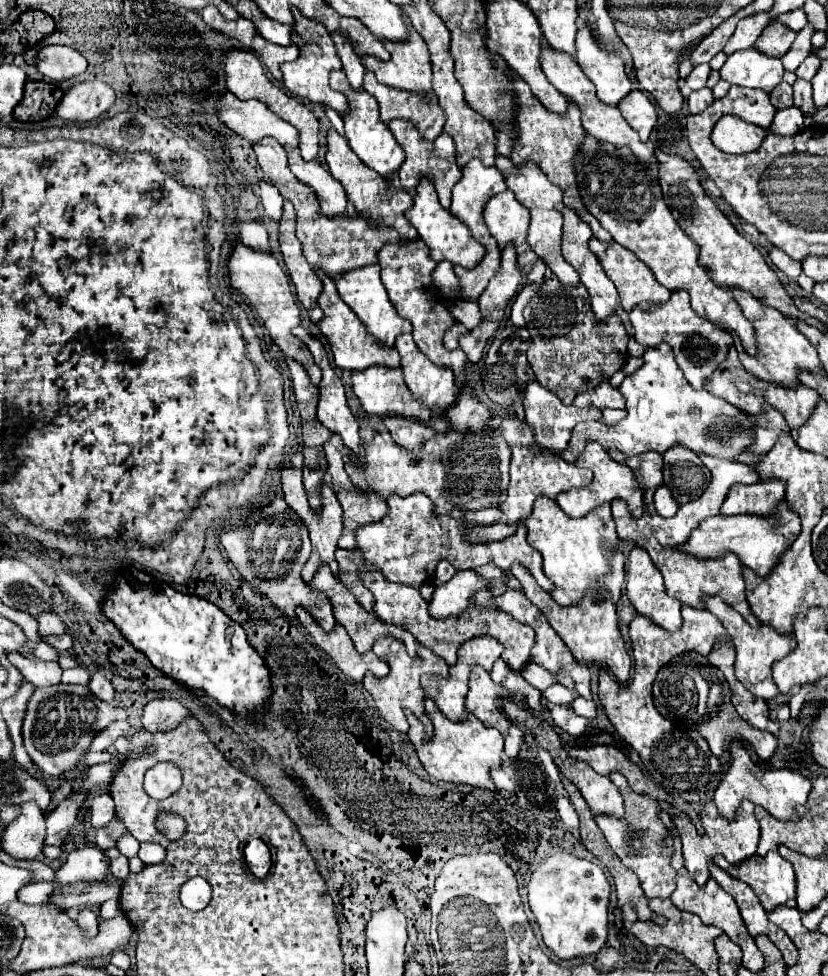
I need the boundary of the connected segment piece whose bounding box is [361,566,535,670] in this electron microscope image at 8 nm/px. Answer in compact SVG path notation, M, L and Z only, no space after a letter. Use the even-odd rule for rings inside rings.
M369 566L361 568L361 580L363 580L365 588L369 588L369 592L373 594L373 610L383 622L403 626L405 630L409 630L417 638L417 642L421 642L423 646L427 646L429 650L439 654L449 666L453 666L453 662L457 662L459 646L465 640L481 636L481 634L493 636L505 646L501 658L507 662L507 666L511 670L521 670L527 666L531 648L535 644L535 632L531 626L517 622L515 618L511 618L503 610L497 610L495 606L467 606L465 614L457 614L457 618L449 616L443 620L435 620L429 616L427 602L423 600L423 596L419 594L417 588L393 584L379 570L369 570Z

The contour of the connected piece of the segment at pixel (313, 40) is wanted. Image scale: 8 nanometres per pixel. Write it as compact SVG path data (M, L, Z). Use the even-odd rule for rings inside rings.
M291 8L293 12L293 42L299 46L299 58L295 62L285 62L281 64L281 72L283 72L283 84L291 94L299 94L305 100L311 102L321 102L323 106L331 106L333 110L337 110L339 114L347 112L347 98L339 92L333 92L329 86L329 72L331 70L341 70L341 60L337 56L337 50L333 46L333 40L329 36L329 32L325 30L325 26L321 26L321 22L313 22L309 18L305 18L297 8Z

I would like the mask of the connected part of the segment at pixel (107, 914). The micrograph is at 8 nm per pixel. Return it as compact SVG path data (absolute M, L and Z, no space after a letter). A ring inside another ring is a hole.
M107 900L107 902L101 906L99 916L101 916L103 920L111 920L111 918L115 918L119 912L121 912L119 902L117 902L117 900Z

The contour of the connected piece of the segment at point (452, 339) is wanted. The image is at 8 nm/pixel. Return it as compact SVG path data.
M455 322L455 326L449 328L449 330L445 332L445 336L443 336L443 344L445 344L445 348L447 348L447 350L455 350L455 348L459 348L457 336L459 336L459 334L465 334L465 332L467 332L467 328L465 328L461 322Z

